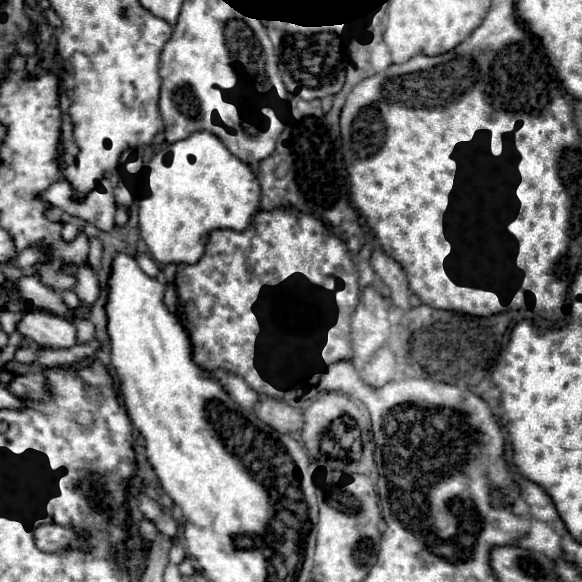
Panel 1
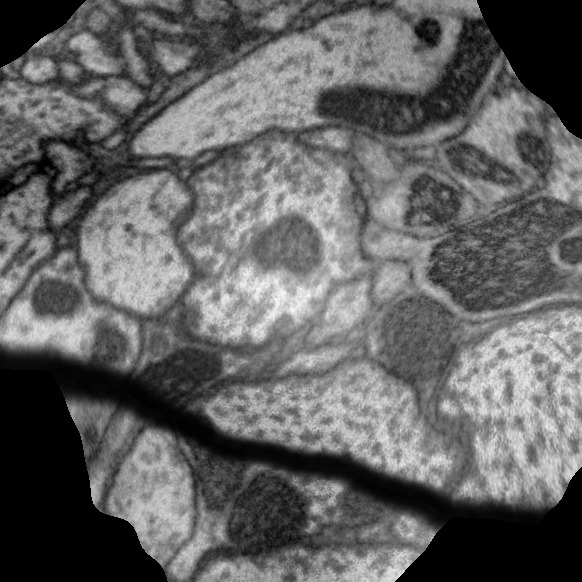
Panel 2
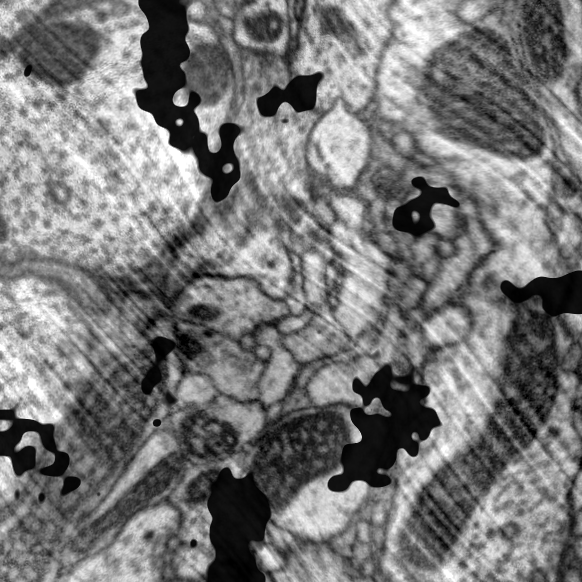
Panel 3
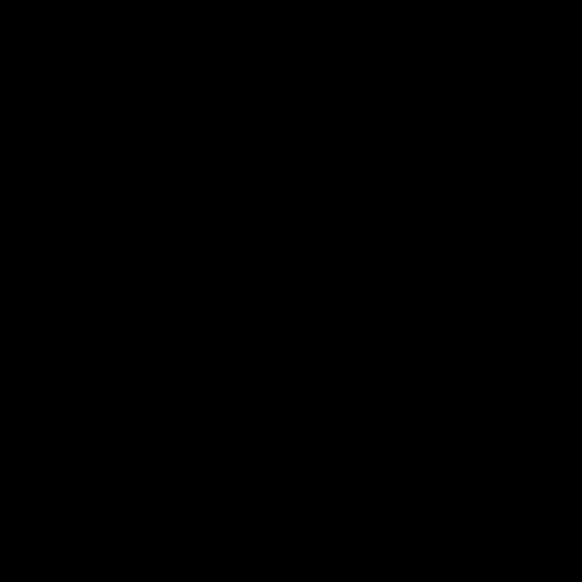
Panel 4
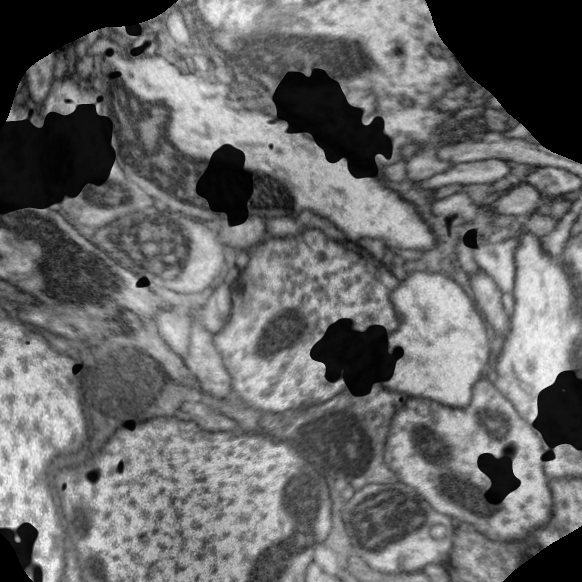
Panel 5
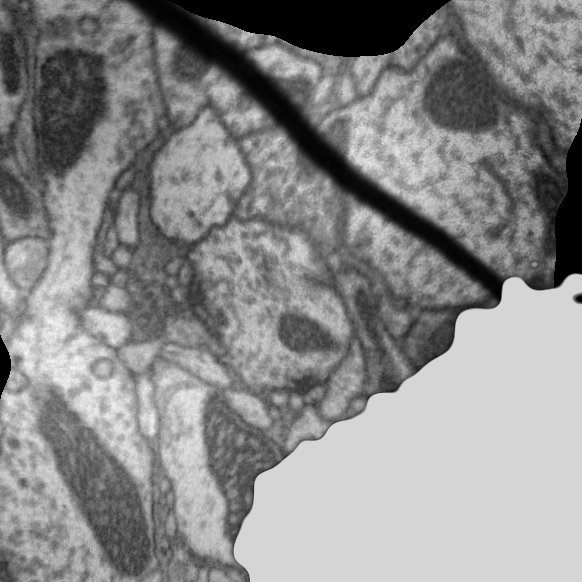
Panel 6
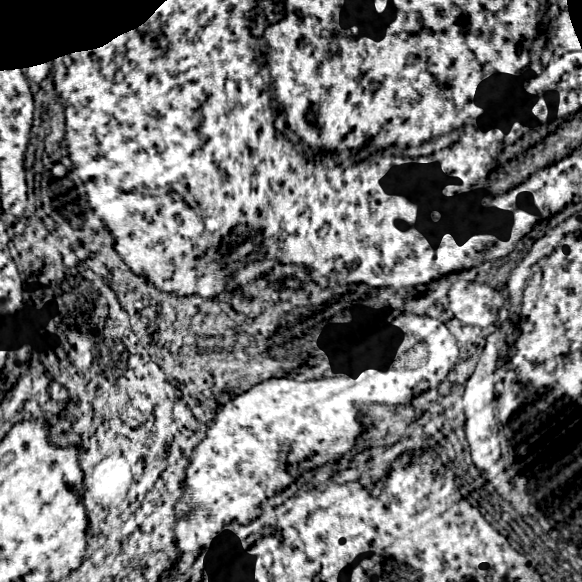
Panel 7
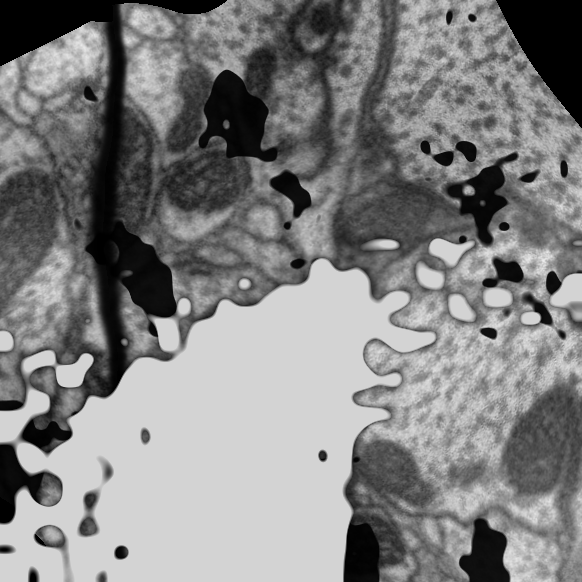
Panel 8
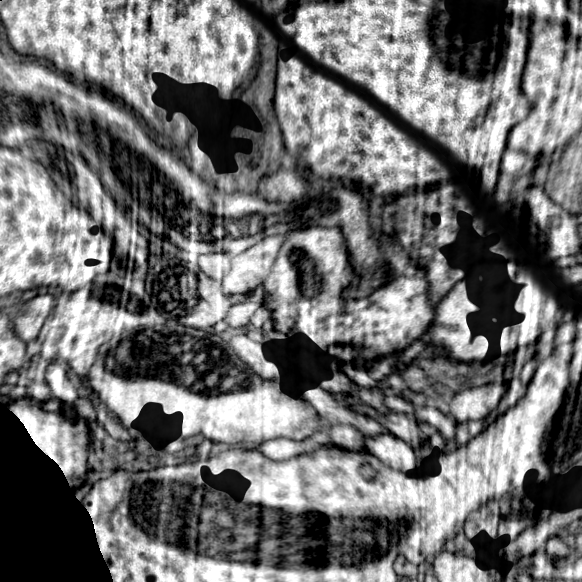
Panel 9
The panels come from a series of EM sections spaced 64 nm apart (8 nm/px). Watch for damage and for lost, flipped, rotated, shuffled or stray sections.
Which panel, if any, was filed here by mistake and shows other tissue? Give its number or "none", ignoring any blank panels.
7

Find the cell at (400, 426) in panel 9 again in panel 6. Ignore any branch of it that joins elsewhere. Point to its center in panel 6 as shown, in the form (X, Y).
(114, 300)

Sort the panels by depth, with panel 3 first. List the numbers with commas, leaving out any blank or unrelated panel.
3, 9, 6, 8, 5, 1, 2

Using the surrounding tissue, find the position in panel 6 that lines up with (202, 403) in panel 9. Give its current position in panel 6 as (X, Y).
(200, 472)

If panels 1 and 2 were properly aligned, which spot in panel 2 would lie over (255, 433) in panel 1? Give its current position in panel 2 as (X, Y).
(364, 119)

